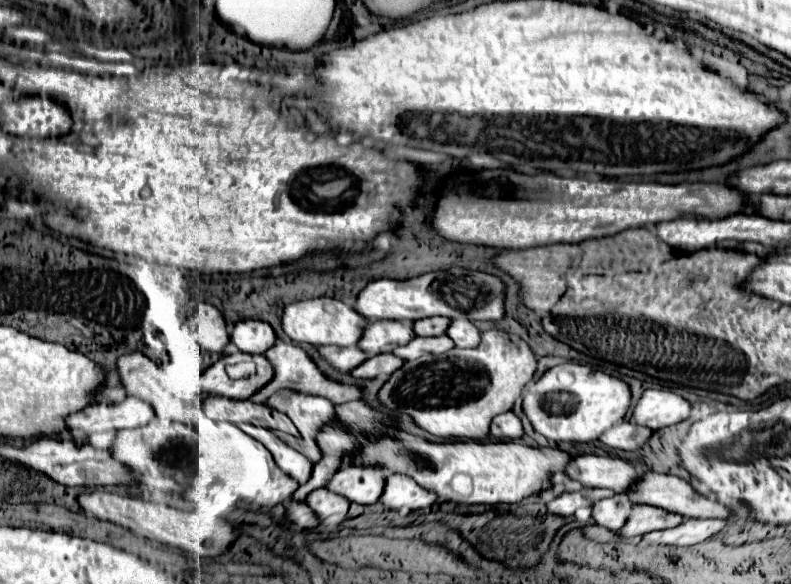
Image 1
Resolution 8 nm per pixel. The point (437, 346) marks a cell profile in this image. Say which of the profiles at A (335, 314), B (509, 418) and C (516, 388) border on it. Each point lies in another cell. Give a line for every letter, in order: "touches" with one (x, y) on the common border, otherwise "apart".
A: apart
B: apart
C: touches (430, 352)

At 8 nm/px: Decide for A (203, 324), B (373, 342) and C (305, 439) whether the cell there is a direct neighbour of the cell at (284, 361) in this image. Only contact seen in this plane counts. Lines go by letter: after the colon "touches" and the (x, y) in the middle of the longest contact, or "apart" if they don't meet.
A: apart
B: apart
C: touches (303, 393)

